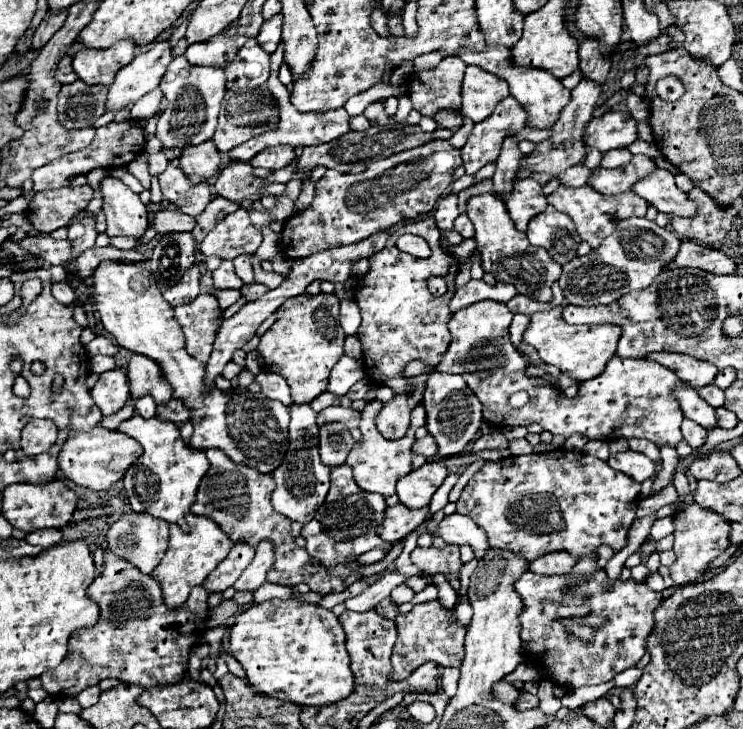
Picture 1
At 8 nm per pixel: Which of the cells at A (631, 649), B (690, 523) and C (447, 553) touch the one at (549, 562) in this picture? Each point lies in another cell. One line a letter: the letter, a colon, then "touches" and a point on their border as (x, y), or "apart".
A: touches (552, 575)
B: apart
C: apart

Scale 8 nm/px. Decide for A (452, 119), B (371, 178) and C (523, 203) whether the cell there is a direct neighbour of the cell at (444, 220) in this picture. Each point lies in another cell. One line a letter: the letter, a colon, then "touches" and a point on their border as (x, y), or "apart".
A: apart
B: touches (437, 200)
C: apart

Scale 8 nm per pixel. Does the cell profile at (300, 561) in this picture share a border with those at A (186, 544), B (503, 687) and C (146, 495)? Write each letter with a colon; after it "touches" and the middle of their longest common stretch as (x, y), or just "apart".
A: touches (215, 523)
B: apart
C: touches (201, 480)

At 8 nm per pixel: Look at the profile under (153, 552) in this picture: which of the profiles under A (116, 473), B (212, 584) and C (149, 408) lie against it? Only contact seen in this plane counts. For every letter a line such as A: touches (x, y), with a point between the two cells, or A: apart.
A: apart
B: apart
C: apart

